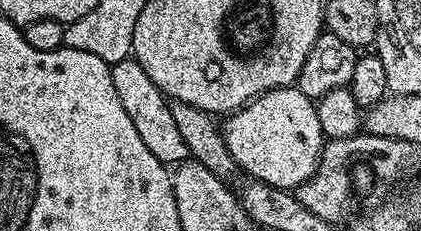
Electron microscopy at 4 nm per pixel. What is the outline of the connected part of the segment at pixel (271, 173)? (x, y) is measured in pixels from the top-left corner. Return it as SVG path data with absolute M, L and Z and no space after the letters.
M287 87L284 89L273 89L267 93L263 93L262 96L256 98L254 101L249 101L242 109L237 109L234 113L229 114L225 118L225 123L221 126L221 131L224 139L227 141L228 151L231 152L232 159L235 160L237 168L241 170L242 173L246 172L247 178L253 179L255 181L263 181L268 183L272 187L277 189L288 189L295 190L298 186L304 184L307 179L315 173L318 169L318 160L322 155L322 146L324 144L324 136L320 127L319 116L317 115L317 104L311 98L305 97L301 91L296 87Z

